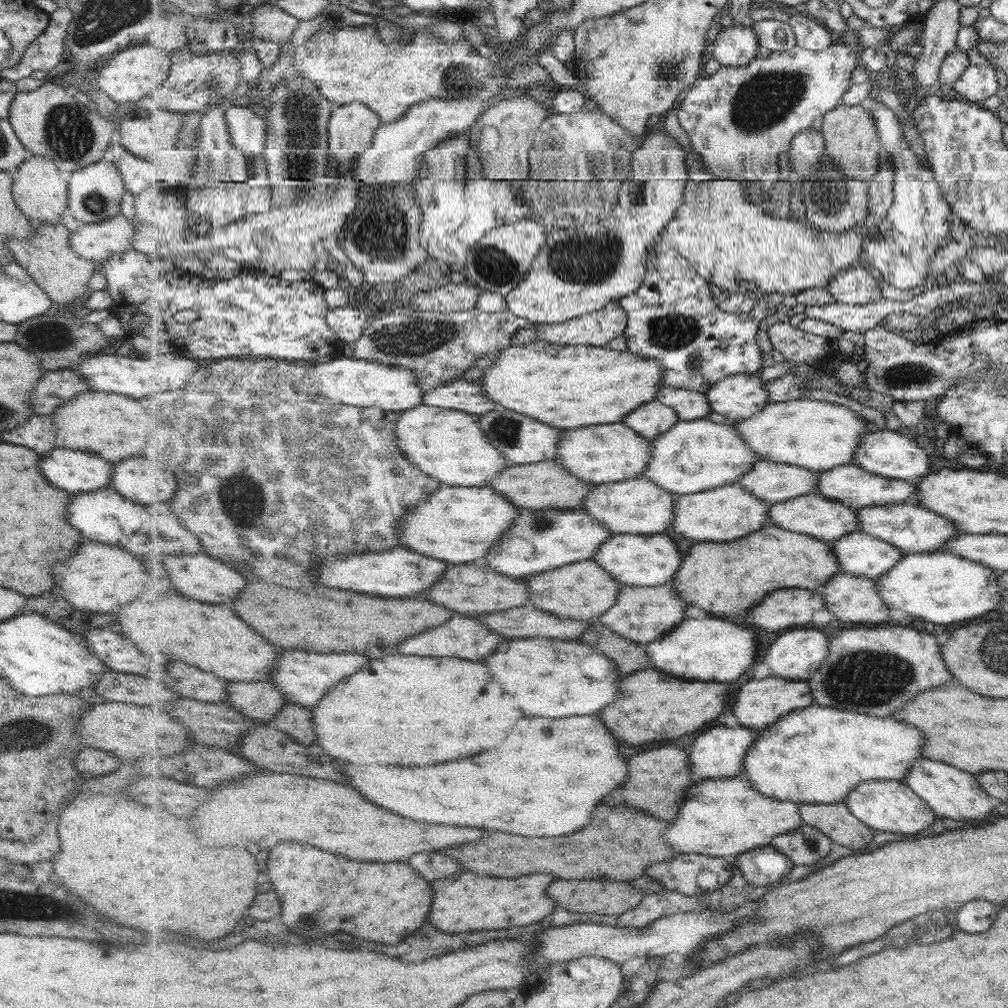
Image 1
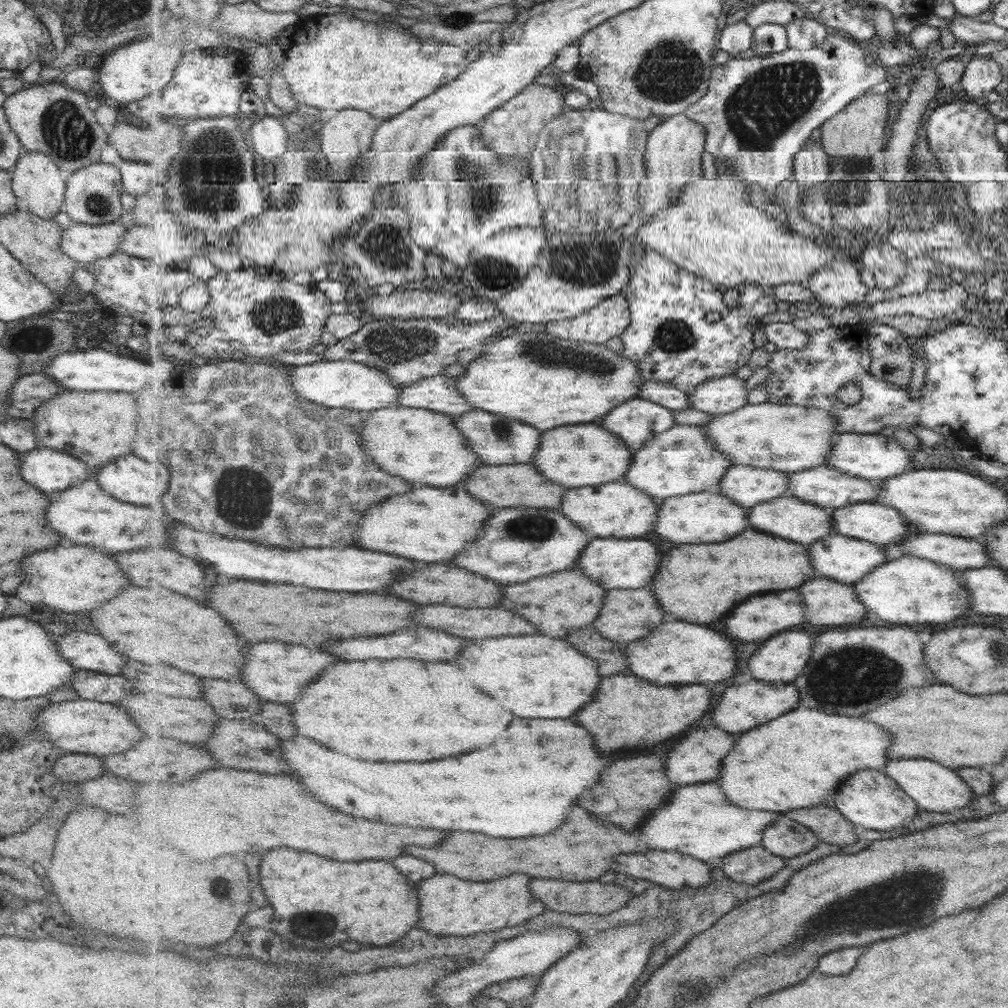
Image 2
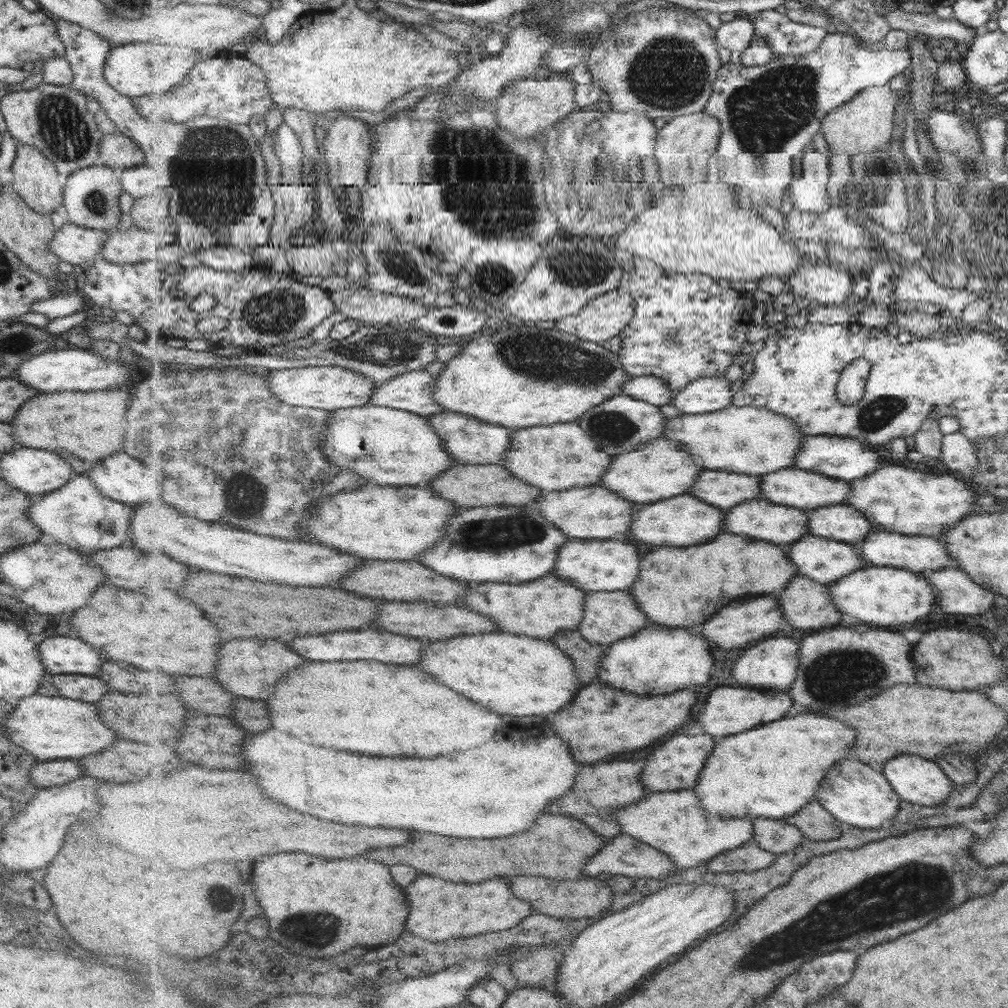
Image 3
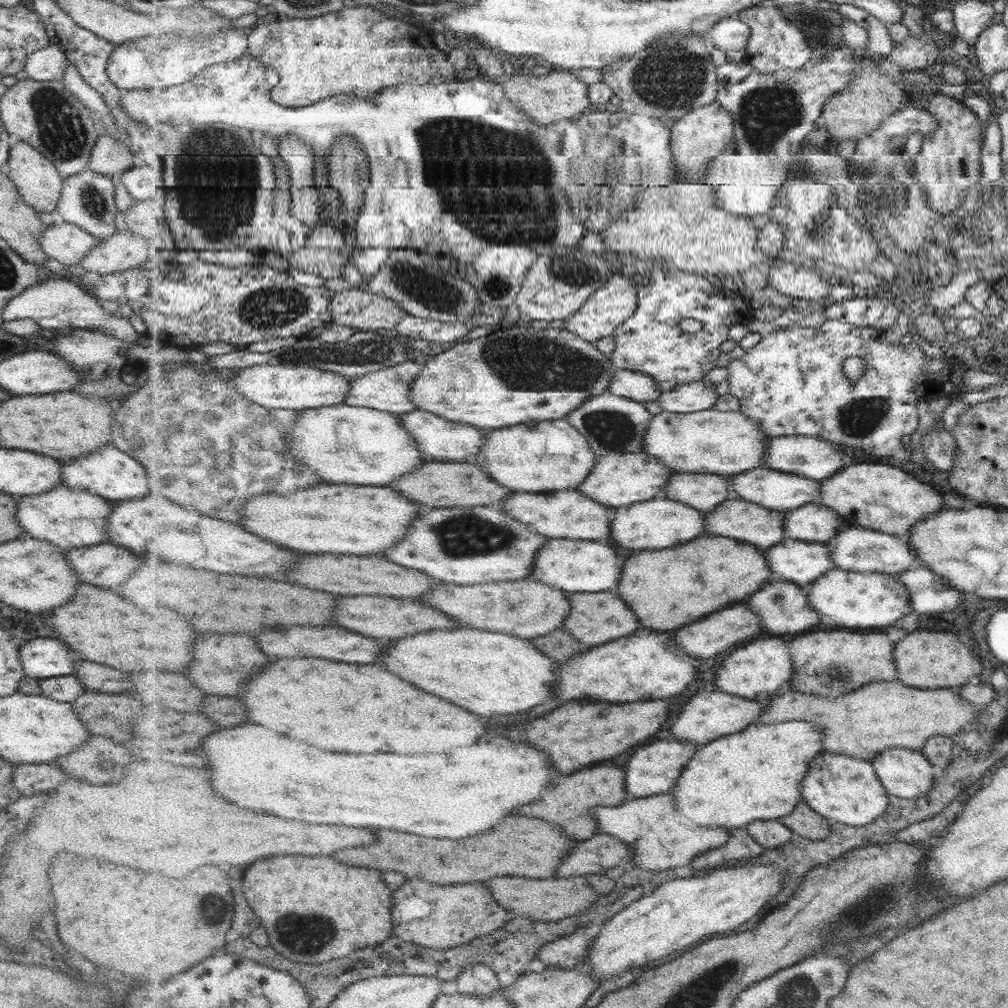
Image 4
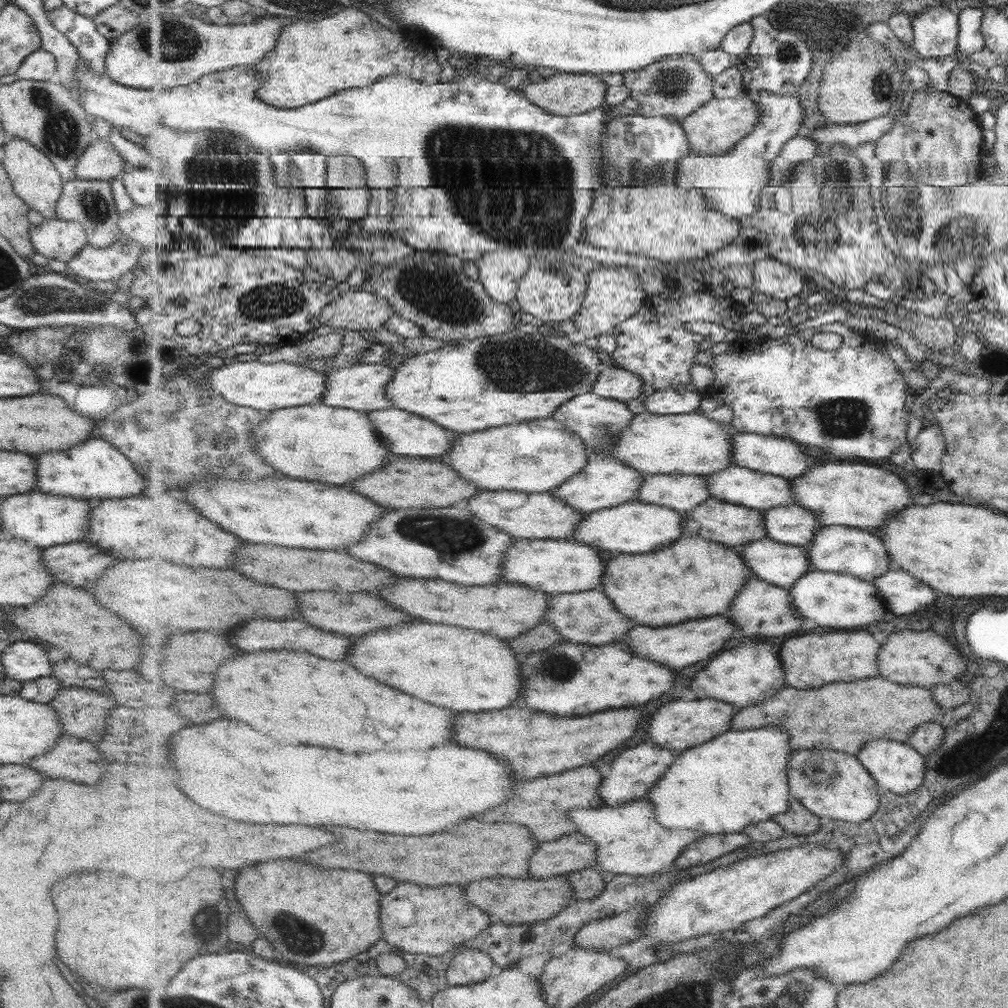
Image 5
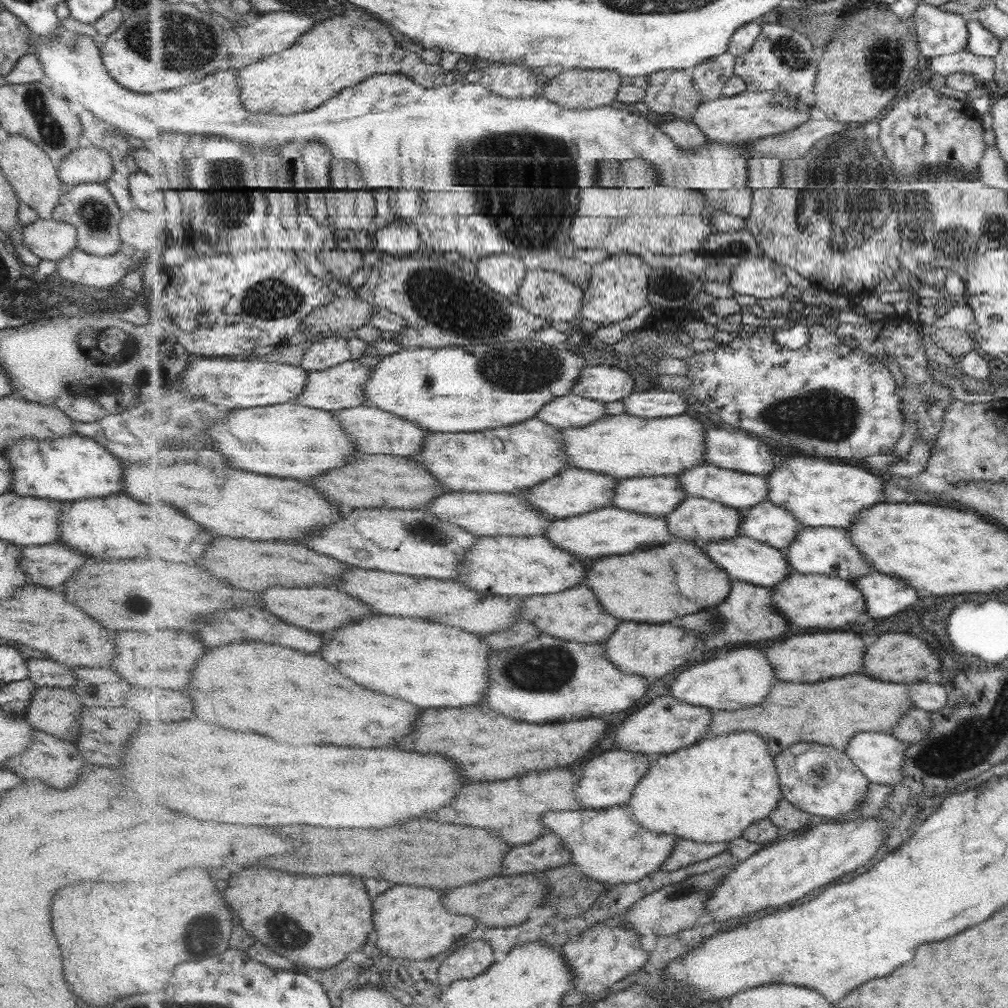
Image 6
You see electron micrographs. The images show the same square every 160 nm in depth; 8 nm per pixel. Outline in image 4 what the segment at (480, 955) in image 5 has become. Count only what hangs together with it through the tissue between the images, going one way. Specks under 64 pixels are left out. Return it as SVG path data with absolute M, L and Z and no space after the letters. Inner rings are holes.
M472 963L464 968L464 971L456 980L456 988L461 994L473 996L492 996L494 992L501 990L501 982L497 979L497 971L483 963Z

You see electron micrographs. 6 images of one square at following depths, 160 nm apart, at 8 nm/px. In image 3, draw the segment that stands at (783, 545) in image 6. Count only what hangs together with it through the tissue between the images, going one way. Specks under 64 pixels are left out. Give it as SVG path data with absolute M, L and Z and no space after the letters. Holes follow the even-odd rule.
M831 505L817 508L809 512L810 516L810 532L815 536L828 539L835 539L839 542L850 544L864 544L869 534L877 531L872 522L860 511L851 505Z

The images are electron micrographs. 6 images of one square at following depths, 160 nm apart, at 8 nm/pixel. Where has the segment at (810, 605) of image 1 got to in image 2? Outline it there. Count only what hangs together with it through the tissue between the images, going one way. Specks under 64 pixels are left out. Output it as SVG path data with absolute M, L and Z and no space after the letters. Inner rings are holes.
M789 589L773 594L761 594L753 596L751 600L737 606L733 612L733 618L727 618L727 630L733 632L733 638L745 640L745 642L757 642L767 640L769 636L777 635L777 632L787 631L791 626L805 622L805 603L802 594L798 589Z

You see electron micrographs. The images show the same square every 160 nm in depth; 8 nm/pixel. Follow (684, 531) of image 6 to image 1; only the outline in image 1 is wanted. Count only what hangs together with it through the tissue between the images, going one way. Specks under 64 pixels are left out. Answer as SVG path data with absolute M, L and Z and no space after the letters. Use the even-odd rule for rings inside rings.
M811 493L797 496L792 500L778 502L769 506L770 522L783 527L785 530L813 535L823 542L834 544L846 534L860 530L860 516L858 510L848 507L845 503L827 498L825 495Z

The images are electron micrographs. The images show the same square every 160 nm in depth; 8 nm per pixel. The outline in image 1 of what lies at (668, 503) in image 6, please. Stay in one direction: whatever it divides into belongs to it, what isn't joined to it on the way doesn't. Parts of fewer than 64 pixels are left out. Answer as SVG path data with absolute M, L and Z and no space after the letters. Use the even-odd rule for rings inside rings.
M758 460L737 484L750 490L767 506L820 490L821 471L805 470L794 464Z

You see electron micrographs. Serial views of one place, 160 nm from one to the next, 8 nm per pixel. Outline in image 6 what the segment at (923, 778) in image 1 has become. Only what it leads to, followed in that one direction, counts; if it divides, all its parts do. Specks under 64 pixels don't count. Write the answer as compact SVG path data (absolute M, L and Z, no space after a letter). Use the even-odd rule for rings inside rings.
M858 732L849 741L846 753L871 783L895 786L904 779L907 747L895 735Z

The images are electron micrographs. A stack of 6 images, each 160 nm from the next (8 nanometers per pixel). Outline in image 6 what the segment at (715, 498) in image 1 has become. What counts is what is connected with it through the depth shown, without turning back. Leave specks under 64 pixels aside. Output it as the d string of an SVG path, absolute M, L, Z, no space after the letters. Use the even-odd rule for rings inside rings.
M611 505L587 514L557 519L550 524L546 537L581 560L643 551L665 545L674 538L665 517L639 514L637 511L623 510Z

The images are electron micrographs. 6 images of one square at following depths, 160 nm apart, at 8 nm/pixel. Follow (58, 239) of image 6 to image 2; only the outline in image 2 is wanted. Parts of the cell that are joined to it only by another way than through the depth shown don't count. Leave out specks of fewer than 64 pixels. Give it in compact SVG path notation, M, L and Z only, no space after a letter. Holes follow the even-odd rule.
M130 221L88 225L71 223L60 236L60 249L78 264L107 258L118 250Z

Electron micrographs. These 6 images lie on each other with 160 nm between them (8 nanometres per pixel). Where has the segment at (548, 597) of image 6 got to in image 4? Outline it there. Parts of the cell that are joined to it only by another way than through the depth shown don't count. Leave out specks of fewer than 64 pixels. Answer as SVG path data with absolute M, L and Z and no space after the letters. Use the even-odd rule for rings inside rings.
M611 592L601 594L573 594L571 596L573 614L565 622L567 630L587 648L604 645L609 641L635 633L640 628L640 620L629 610L629 606Z

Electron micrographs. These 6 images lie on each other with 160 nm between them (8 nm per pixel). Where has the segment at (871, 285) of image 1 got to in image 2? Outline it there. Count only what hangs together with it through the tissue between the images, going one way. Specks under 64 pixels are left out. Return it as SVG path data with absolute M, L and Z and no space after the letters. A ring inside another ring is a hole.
M839 252L837 257L817 271L807 288L817 299L817 305L835 308L855 306L865 300L871 289L865 286L861 278L860 266L850 256Z

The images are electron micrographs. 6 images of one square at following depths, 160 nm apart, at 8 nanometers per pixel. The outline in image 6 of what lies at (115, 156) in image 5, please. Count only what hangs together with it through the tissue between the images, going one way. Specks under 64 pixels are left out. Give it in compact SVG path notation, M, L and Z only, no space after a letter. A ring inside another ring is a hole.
M93 146L69 153L57 168L57 176L65 188L79 183L102 183L115 177L111 157Z

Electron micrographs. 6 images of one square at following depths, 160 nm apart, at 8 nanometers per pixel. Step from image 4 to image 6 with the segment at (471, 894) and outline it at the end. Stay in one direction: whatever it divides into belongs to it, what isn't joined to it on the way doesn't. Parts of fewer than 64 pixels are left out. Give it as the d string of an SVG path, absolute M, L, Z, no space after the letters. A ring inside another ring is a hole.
M395 886L389 892L377 896L377 900L373 902L375 908L375 926L379 934L379 942L377 946L387 952L387 956L391 954L391 958L407 958L413 961L437 959L442 955L446 955L452 951L451 946L457 944L463 936L467 937L477 926L477 920L471 916L461 916L461 914L451 914L445 910L445 894L439 890L431 890L431 888L419 888L419 886Z

